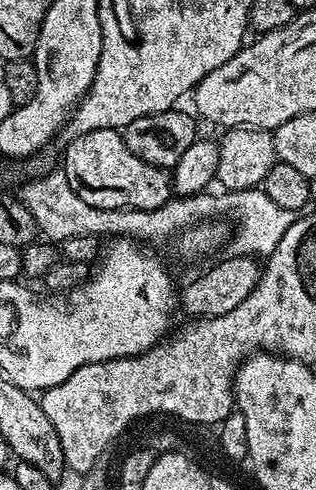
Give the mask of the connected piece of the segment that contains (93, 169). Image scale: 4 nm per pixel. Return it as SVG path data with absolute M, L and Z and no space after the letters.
M97 129L93 133L76 135L63 151L61 169L69 181L73 193L85 201L85 205L97 209L139 209L152 211L173 198L171 171L149 165L141 157L129 153L122 134L113 129Z

